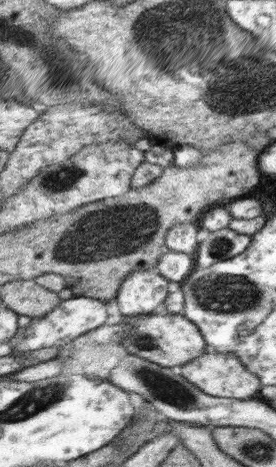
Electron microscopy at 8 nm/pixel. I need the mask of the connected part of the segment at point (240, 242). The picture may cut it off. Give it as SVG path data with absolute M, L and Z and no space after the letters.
M230 227L218 232L208 231L199 247L196 268L208 269L224 260L242 255L250 243L250 236L240 234Z

